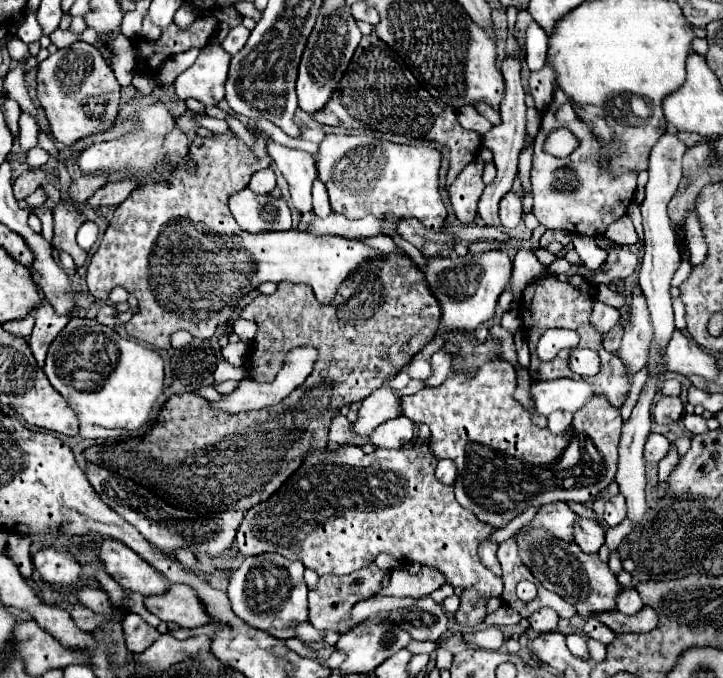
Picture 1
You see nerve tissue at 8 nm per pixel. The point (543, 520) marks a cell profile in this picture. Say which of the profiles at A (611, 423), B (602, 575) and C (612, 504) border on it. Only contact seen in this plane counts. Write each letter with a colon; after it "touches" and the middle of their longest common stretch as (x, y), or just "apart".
A: touches (555, 501)
B: touches (551, 533)
C: apart

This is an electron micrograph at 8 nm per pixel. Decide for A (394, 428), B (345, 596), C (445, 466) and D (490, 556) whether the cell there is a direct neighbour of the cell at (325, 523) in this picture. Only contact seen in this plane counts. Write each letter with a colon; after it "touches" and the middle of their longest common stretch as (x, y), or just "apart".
A: touches (394, 448)
B: touches (348, 572)
C: touches (438, 478)
D: touches (483, 563)

